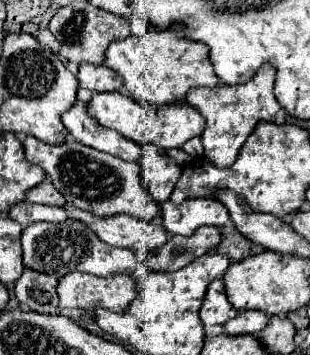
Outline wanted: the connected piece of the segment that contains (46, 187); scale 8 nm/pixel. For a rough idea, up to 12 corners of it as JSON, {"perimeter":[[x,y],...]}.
{"perimeter":[[49,177],[27,193],[29,203],[65,205]]}

